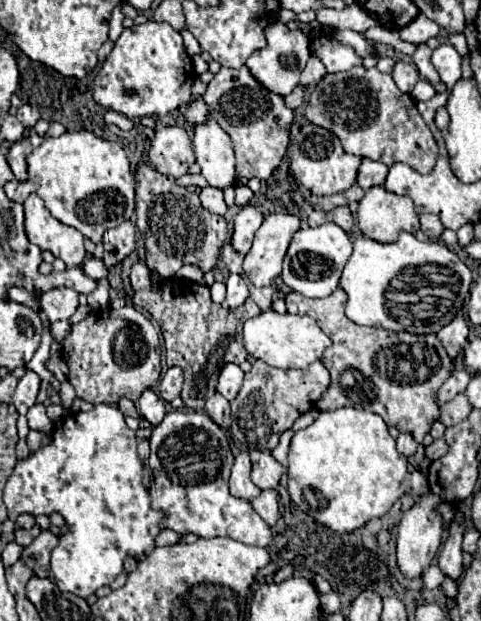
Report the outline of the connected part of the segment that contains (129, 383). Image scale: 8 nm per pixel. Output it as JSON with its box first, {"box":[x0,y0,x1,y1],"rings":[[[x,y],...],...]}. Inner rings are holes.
{"box":[63,307,161,403],"rings":[[[121,307],[103,311],[95,317],[95,313],[89,313],[83,321],[75,323],[71,327],[71,333],[63,341],[63,359],[69,367],[69,383],[75,387],[77,397],[89,401],[89,403],[117,403],[123,395],[131,401],[137,401],[141,393],[149,387],[153,387],[161,376],[161,343],[153,323],[139,313],[135,307]]]}

